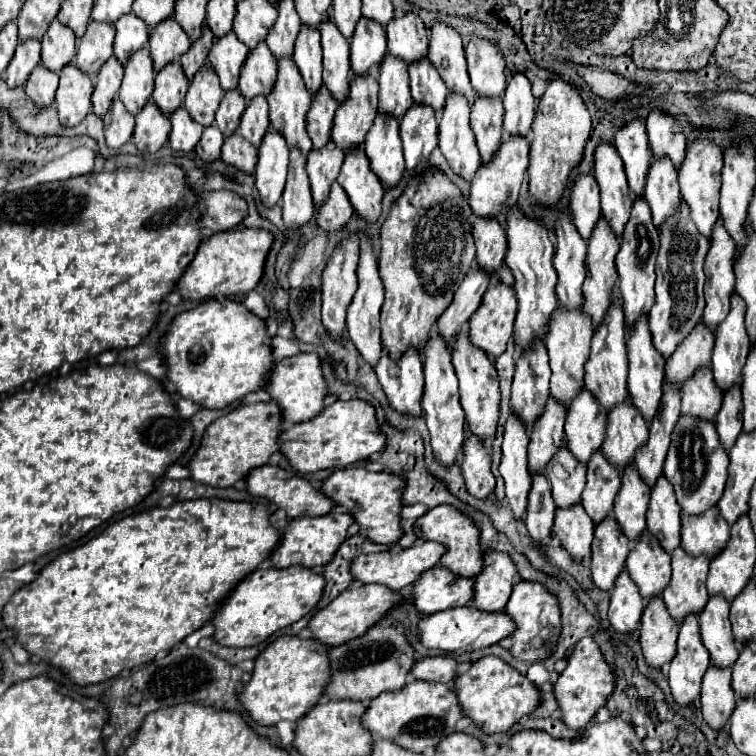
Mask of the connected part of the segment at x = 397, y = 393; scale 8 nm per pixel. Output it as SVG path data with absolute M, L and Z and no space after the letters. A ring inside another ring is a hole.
M408 348L400 358L390 358L388 352L382 352L374 372L394 410L408 416L422 414L420 398L424 390L424 372L420 350Z

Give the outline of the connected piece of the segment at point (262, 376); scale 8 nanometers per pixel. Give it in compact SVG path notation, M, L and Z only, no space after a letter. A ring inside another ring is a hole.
M232 298L208 300L194 310L182 312L170 324L170 330L162 338L160 348L164 350L164 358L168 364L168 382L176 388L176 394L188 400L194 400L202 408L226 408L246 394L264 390L268 384L268 370L276 364L272 354L272 336L268 336L266 320L252 314L242 302Z

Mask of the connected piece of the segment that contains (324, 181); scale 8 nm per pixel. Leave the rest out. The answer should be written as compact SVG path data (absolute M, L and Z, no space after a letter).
M328 140L328 146L322 146L320 150L312 148L312 154L308 154L306 170L310 176L310 186L316 206L326 200L330 184L340 174L342 162L344 162L344 152L338 150L338 146L332 140Z

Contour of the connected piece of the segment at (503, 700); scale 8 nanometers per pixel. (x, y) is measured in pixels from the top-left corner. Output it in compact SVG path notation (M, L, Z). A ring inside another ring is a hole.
M484 656L472 664L472 668L460 674L454 682L456 694L468 718L476 722L486 734L508 732L522 716L534 712L540 704L540 690L524 674L520 674L510 664L502 662L498 656Z

